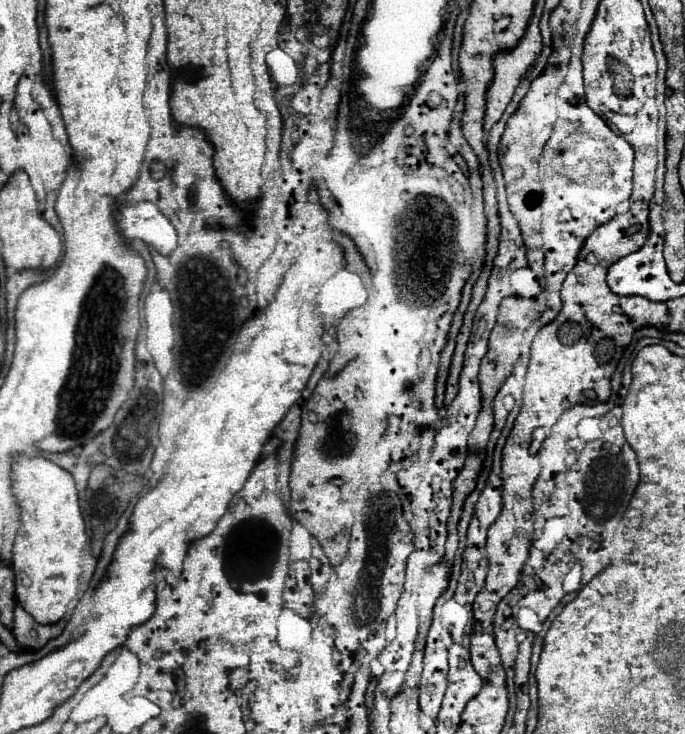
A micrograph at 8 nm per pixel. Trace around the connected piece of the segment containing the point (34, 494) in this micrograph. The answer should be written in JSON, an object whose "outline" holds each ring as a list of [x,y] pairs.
{"outline":[[[17,456],[13,460],[13,494],[21,510],[21,528],[17,530],[15,544],[13,544],[13,572],[15,572],[15,596],[17,602],[41,624],[57,622],[65,610],[67,602],[71,602],[79,592],[79,576],[81,576],[81,552],[87,542],[85,522],[79,510],[79,498],[73,476],[57,466],[55,462],[43,456]]]}

